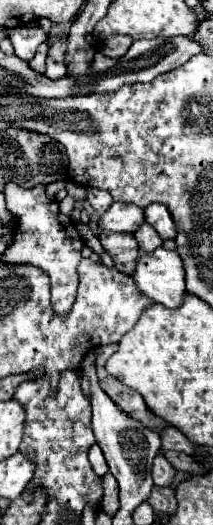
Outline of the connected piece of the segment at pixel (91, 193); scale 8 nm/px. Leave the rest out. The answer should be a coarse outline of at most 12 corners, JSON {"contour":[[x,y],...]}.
{"contour":[[86,188],[86,200],[96,216],[112,204],[106,190]]}

